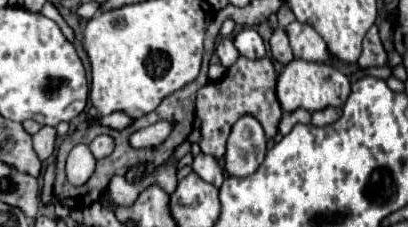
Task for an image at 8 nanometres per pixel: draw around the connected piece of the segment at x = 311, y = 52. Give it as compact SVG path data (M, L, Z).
M291 22L283 30L287 32L295 58L309 60L309 62L325 62L331 56L323 38L309 24Z

